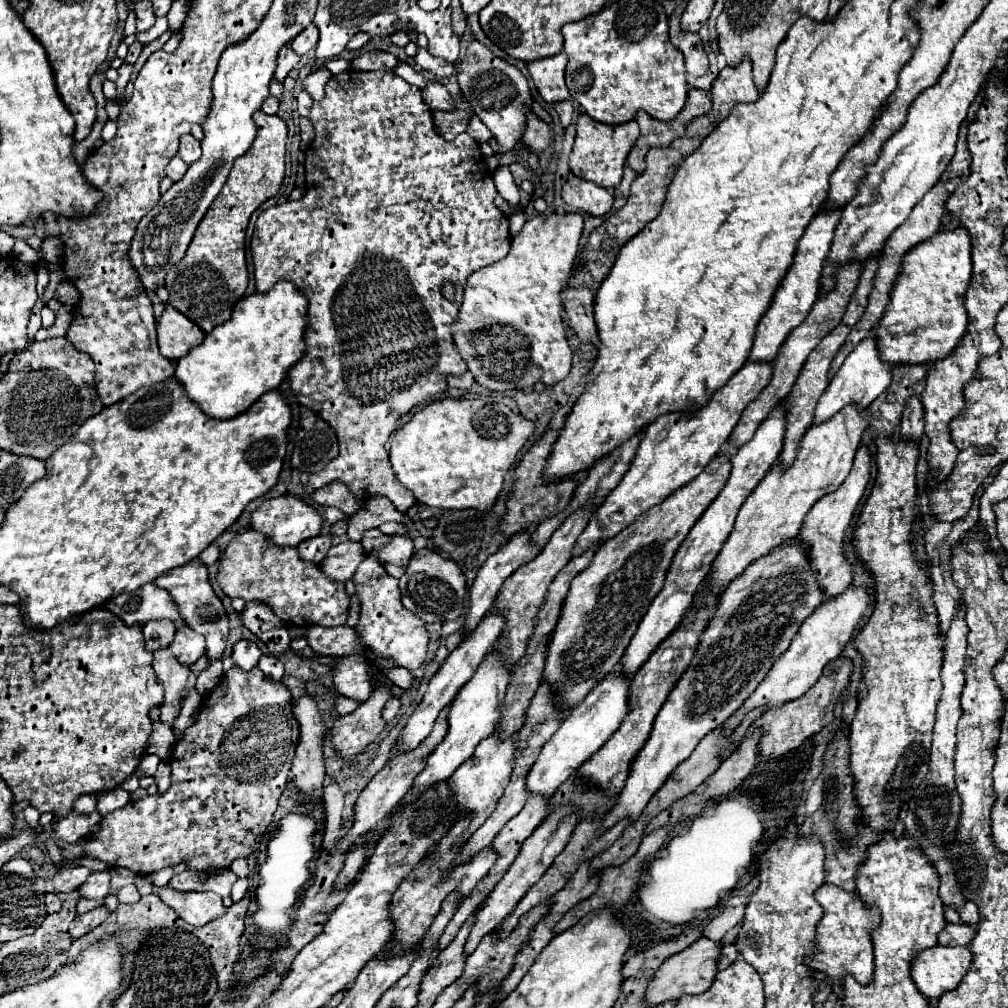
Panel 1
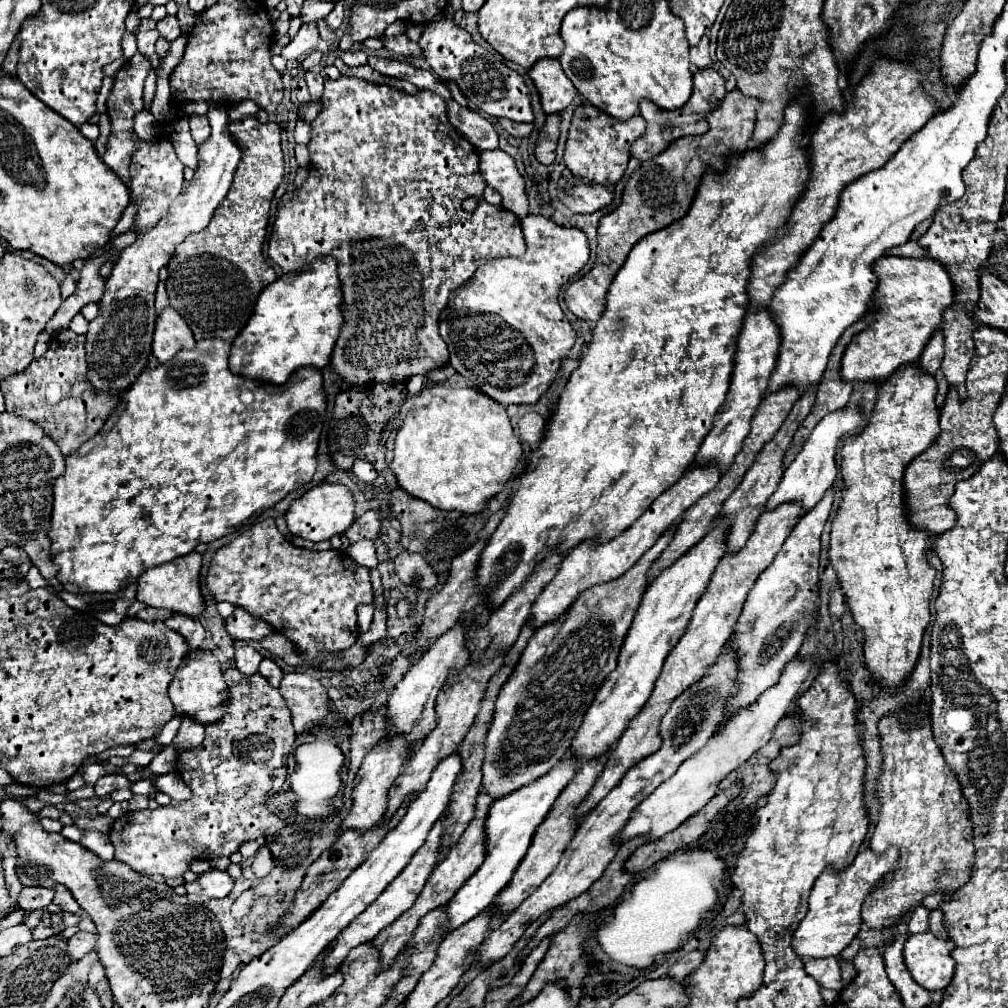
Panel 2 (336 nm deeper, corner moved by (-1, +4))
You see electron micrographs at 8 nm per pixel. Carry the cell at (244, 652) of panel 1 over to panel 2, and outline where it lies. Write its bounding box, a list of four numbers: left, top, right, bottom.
[234,645,262,675]

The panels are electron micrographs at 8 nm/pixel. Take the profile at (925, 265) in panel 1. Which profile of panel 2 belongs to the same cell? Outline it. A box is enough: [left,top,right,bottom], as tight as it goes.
[842,255,954,381]

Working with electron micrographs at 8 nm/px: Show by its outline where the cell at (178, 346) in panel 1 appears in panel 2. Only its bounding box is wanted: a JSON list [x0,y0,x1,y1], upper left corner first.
[152,307,196,363]

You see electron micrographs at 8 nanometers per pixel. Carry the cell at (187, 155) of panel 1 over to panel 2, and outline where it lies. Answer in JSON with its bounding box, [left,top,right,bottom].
[190,117,210,145]

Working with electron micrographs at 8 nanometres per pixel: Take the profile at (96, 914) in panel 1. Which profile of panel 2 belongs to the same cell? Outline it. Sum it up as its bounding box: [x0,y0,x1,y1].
[68,931,96,961]

